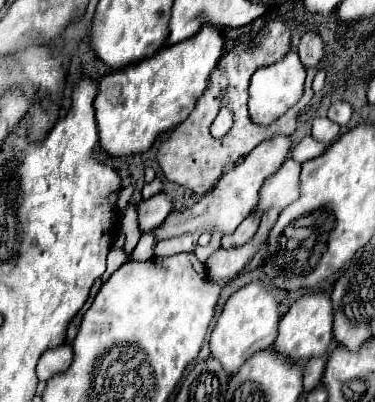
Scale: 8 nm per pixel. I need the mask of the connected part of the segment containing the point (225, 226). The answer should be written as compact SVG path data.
M277 135L277 137L257 145L243 161L239 161L235 167L229 167L223 173L217 187L211 193L207 193L199 203L194 204L191 209L172 212L163 221L163 225L157 229L157 241L195 231L205 231L207 227L211 227L211 233L215 233L215 231L221 231L221 235L233 233L233 229L237 229L237 225L251 211L255 211L257 201L259 201L259 189L281 167L281 163L285 161L285 157L289 153L289 147L291 147L291 137L283 137L283 135Z

